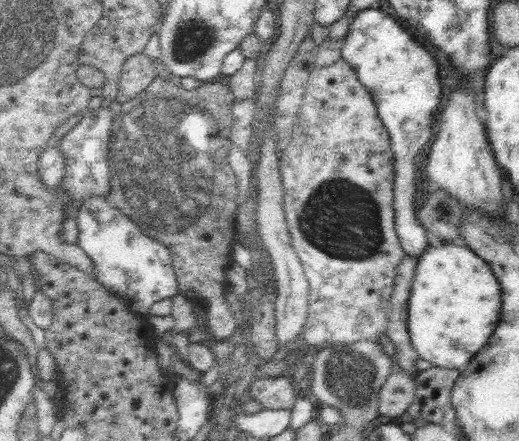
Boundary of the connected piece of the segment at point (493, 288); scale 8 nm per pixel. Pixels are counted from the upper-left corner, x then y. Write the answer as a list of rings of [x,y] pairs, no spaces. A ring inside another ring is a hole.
[[[464,243],[428,246],[417,261],[408,300],[408,333],[417,357],[436,367],[466,369],[500,321],[501,295],[490,264]]]

